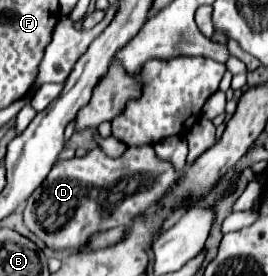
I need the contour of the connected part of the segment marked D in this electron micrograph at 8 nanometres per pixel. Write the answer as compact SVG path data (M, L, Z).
M141 145L141 147L129 147L121 157L113 159L105 155L99 147L91 149L85 157L73 157L73 159L61 159L53 165L49 171L47 179L33 191L33 195L27 199L25 211L23 211L23 221L25 227L41 239L49 249L61 251L81 251L87 247L89 239L95 233L109 231L119 225L131 225L131 221L145 211L153 209L157 203L161 203L167 193L181 181L183 171L177 171L173 163L163 161L155 155L151 145Z

